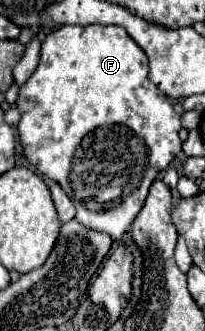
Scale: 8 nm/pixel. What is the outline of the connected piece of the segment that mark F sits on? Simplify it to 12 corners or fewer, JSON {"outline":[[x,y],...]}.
{"outline":[[64,24],[24,156],[120,240],[182,150],[122,26]]}

